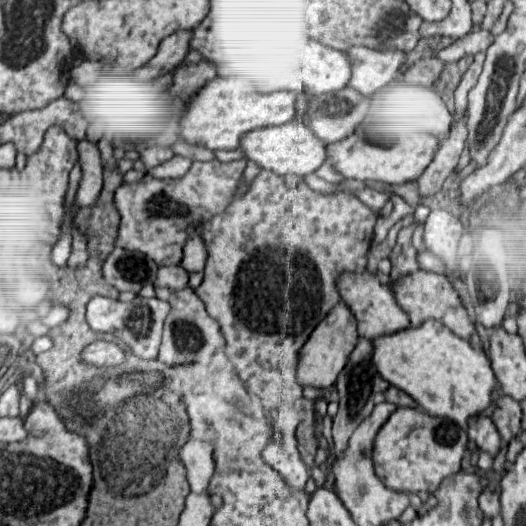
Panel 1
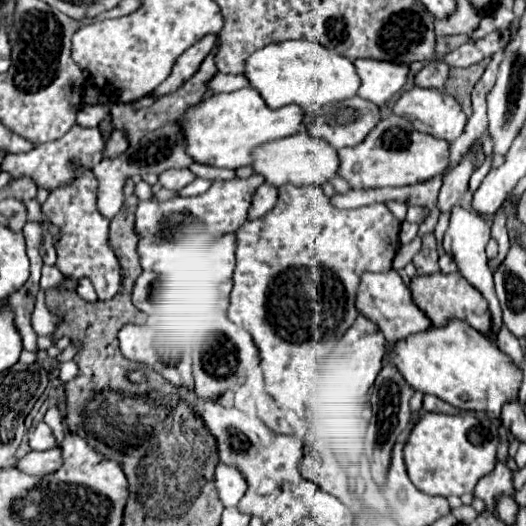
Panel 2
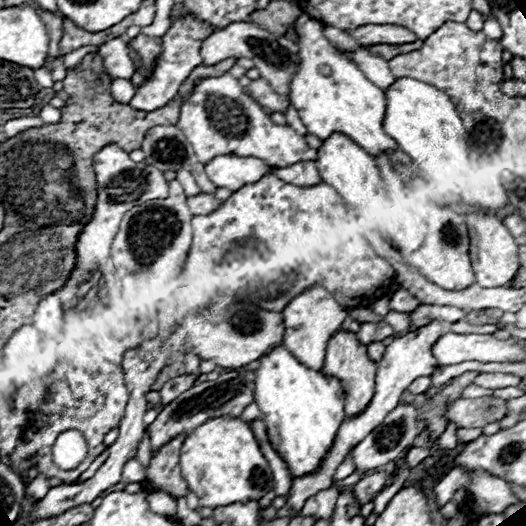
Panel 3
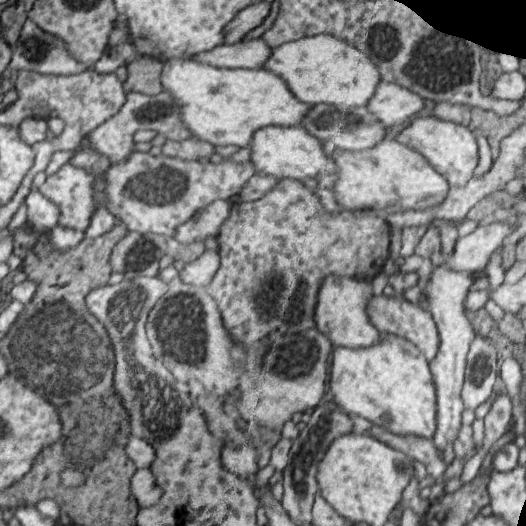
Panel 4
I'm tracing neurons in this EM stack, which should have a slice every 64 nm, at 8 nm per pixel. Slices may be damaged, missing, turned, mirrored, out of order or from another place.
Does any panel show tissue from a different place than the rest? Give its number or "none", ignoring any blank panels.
none

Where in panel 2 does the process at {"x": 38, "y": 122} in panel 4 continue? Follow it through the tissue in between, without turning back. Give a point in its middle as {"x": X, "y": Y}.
{"x": 14, "y": 210}

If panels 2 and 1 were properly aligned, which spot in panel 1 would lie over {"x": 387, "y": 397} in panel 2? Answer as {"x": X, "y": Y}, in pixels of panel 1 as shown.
{"x": 353, "y": 390}

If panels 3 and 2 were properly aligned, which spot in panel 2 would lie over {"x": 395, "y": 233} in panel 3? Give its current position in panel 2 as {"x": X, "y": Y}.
{"x": 360, "y": 181}

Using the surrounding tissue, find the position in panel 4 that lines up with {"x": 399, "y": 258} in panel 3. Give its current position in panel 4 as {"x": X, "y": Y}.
{"x": 380, "y": 211}

